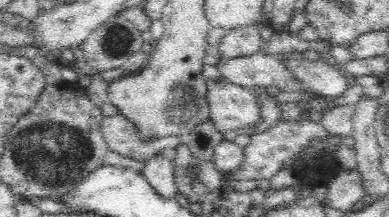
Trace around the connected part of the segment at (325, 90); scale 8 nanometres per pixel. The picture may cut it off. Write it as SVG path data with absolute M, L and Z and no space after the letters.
M296 59L289 71L306 89L328 99L342 97L351 81L327 63L303 63Z

